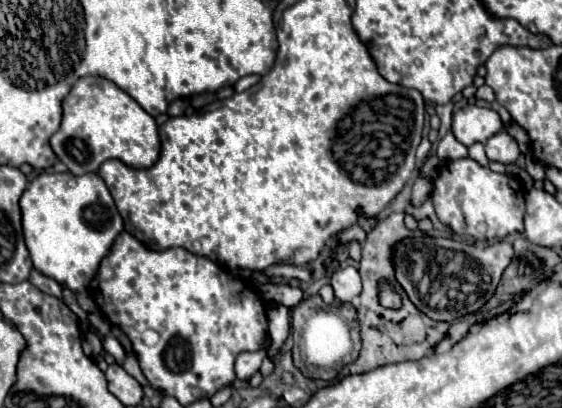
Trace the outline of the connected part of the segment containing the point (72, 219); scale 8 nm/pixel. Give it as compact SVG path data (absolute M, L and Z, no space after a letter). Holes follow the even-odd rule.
M43 172L29 182L19 206L23 238L35 270L63 282L73 292L85 290L93 272L97 272L101 258L109 252L115 236L123 230L123 220L103 178L99 174L73 176L71 172ZM87 208L93 212L91 218L85 218Z

